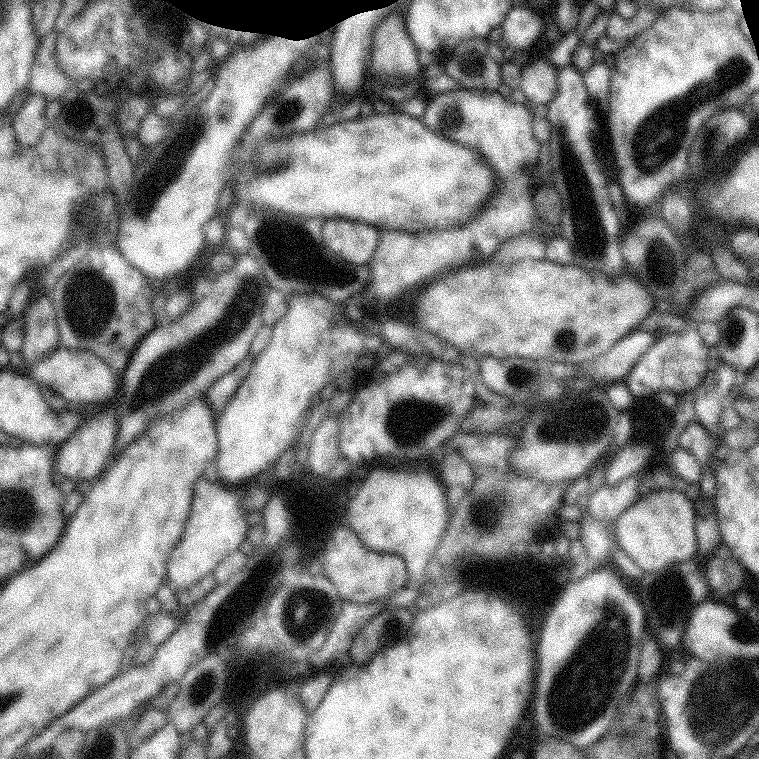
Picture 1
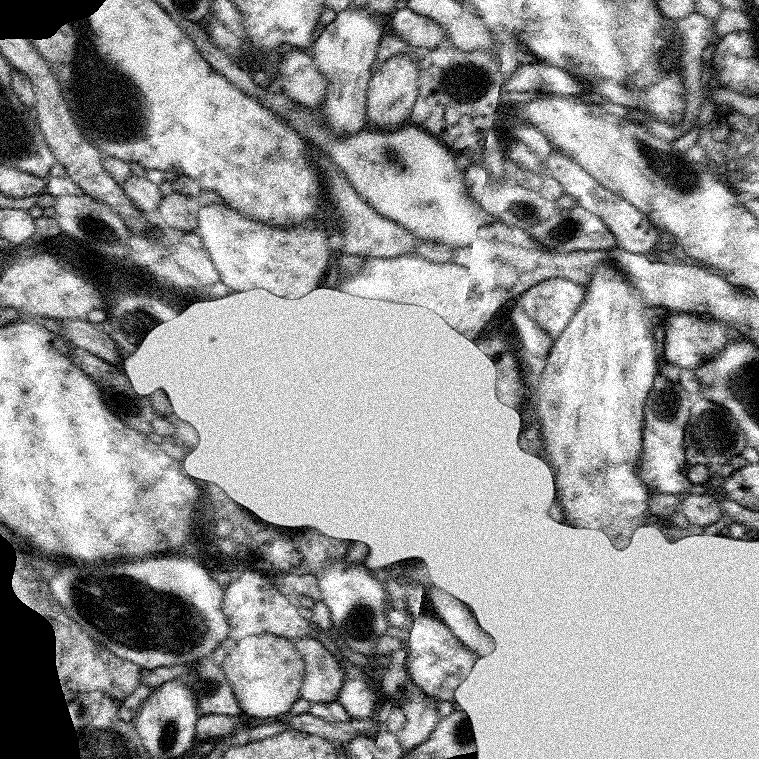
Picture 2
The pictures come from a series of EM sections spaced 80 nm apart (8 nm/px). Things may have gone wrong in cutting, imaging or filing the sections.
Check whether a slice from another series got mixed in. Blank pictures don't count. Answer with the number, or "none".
none

